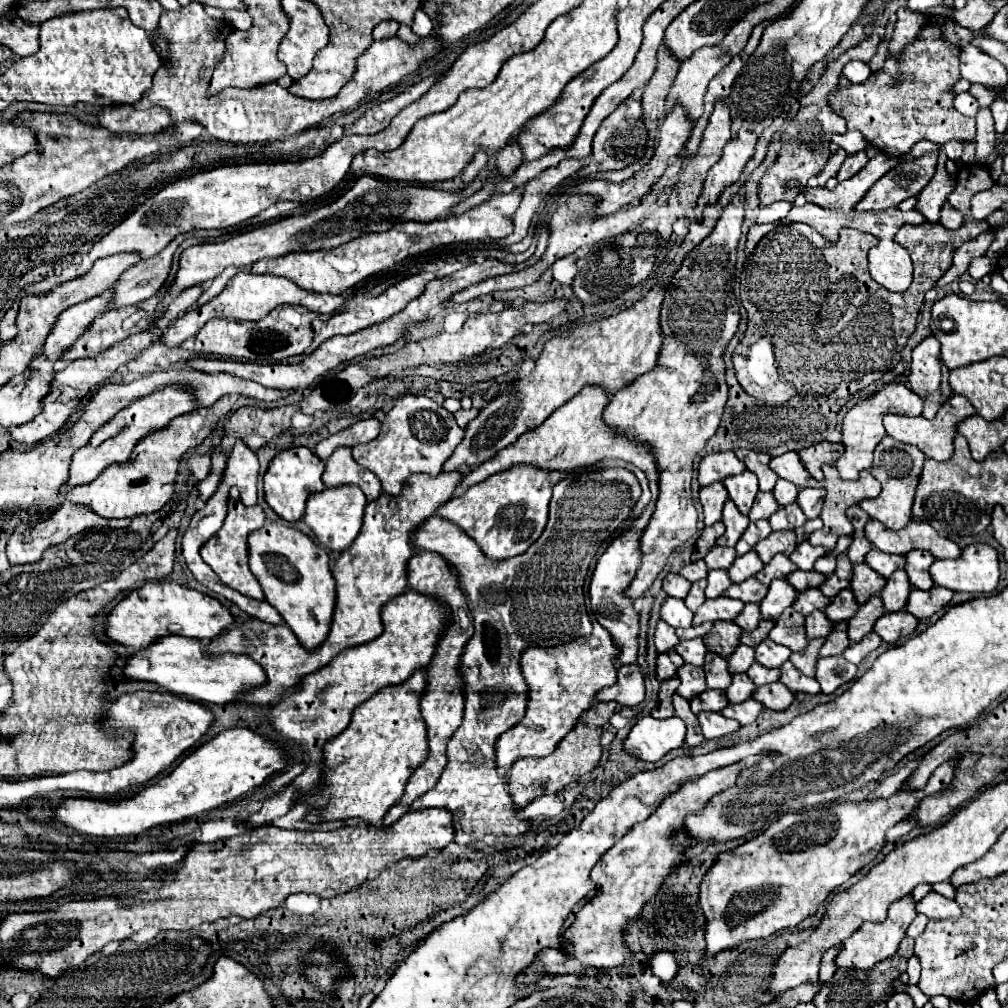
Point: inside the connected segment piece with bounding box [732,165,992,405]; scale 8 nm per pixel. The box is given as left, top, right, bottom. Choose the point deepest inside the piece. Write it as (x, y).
(807, 300)

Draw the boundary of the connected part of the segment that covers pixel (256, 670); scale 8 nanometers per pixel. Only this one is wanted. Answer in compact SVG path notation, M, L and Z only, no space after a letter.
M168 635L168 639L156 639L152 647L144 647L126 659L122 675L130 681L152 681L170 693L186 695L206 703L230 703L244 689L256 687L266 681L262 667L248 655L206 655L198 639Z

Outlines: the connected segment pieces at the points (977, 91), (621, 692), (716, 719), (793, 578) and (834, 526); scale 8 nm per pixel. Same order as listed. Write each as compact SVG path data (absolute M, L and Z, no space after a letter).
M972 84L970 89L968 89L968 93L978 101L978 105L980 105L980 107L990 107L992 99L995 99L996 97L994 91L978 84Z
M638 665L618 667L618 683L596 693L598 701L616 701L626 707L636 707L644 699L644 677Z
M702 711L698 713L698 721L702 727L702 735L706 739L714 739L714 737L724 737L732 731L736 731L740 727L738 721L726 719L720 713L712 713L712 711Z
M794 571L792 575L786 575L786 581L792 583L792 587L796 587L796 591L804 591L804 589L810 589L810 587L820 587L820 583L824 581L826 577L818 571Z
M824 465L822 471L824 471L824 483L826 483L826 491L828 491L828 493L826 493L826 499L824 499L822 515L820 515L820 519L824 521L824 527L822 527L820 531L814 531L808 541L810 541L812 545L820 545L820 547L826 547L828 551L832 551L834 545L836 545L836 541L838 541L838 537L842 537L842 535L852 535L852 533L854 533L854 527L852 527L852 523L848 521L848 517L846 517L846 509L848 509L850 505L860 503L862 499L878 497L878 493L880 493L880 483L870 475L868 469L864 469L856 481L844 481L844 479L840 479L836 467L832 467L832 465Z

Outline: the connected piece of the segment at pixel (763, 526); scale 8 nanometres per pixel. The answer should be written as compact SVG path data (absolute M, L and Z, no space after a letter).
M752 521L750 525L748 525L748 529L744 531L744 535L740 537L740 543L736 543L736 553L738 555L744 555L744 553L748 553L760 539L764 539L764 537L768 537L772 533L772 529L770 529L770 525L768 525L768 521Z

